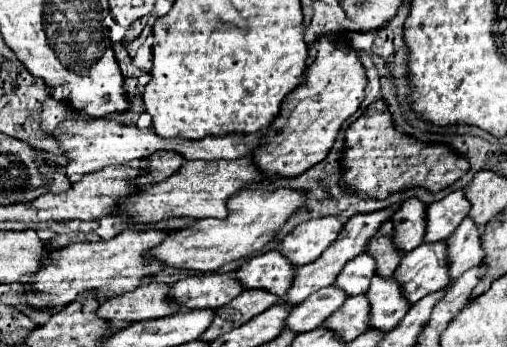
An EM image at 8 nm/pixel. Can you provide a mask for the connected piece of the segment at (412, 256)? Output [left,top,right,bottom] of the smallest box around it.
[394,239,450,303]

